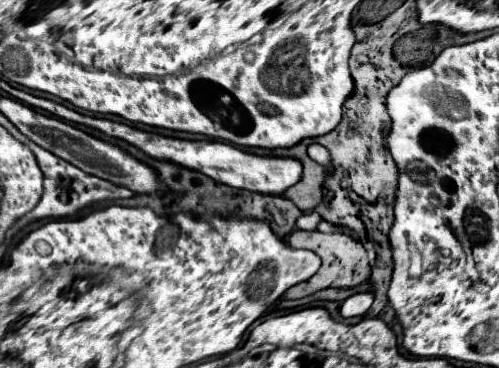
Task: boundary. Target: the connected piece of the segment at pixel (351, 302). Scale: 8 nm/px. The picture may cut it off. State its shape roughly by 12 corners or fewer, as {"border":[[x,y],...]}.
{"border":[[356,293],[340,307],[342,317],[365,315],[373,293]]}

